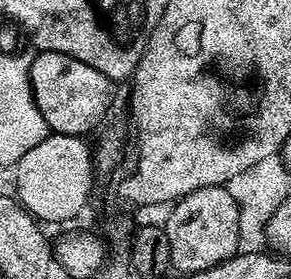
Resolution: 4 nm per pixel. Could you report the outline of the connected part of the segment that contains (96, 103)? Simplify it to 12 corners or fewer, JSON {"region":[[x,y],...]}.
{"region":[[39,52],[30,89],[47,130],[90,135],[113,82],[72,55]]}

